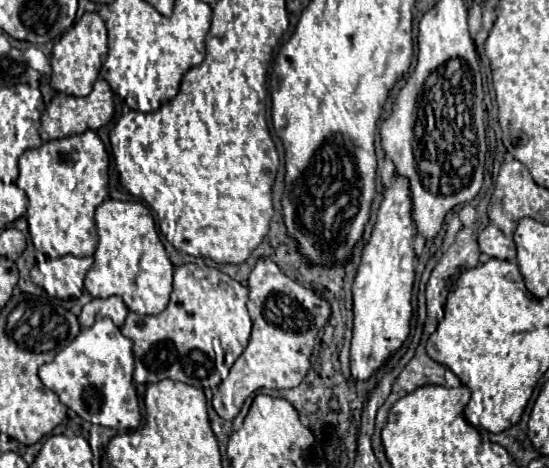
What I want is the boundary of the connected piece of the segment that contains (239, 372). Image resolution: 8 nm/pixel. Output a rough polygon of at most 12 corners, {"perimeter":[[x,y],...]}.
{"perimeter":[[260,259],[252,337],[211,401],[234,419],[258,389],[310,369],[326,301]]}

